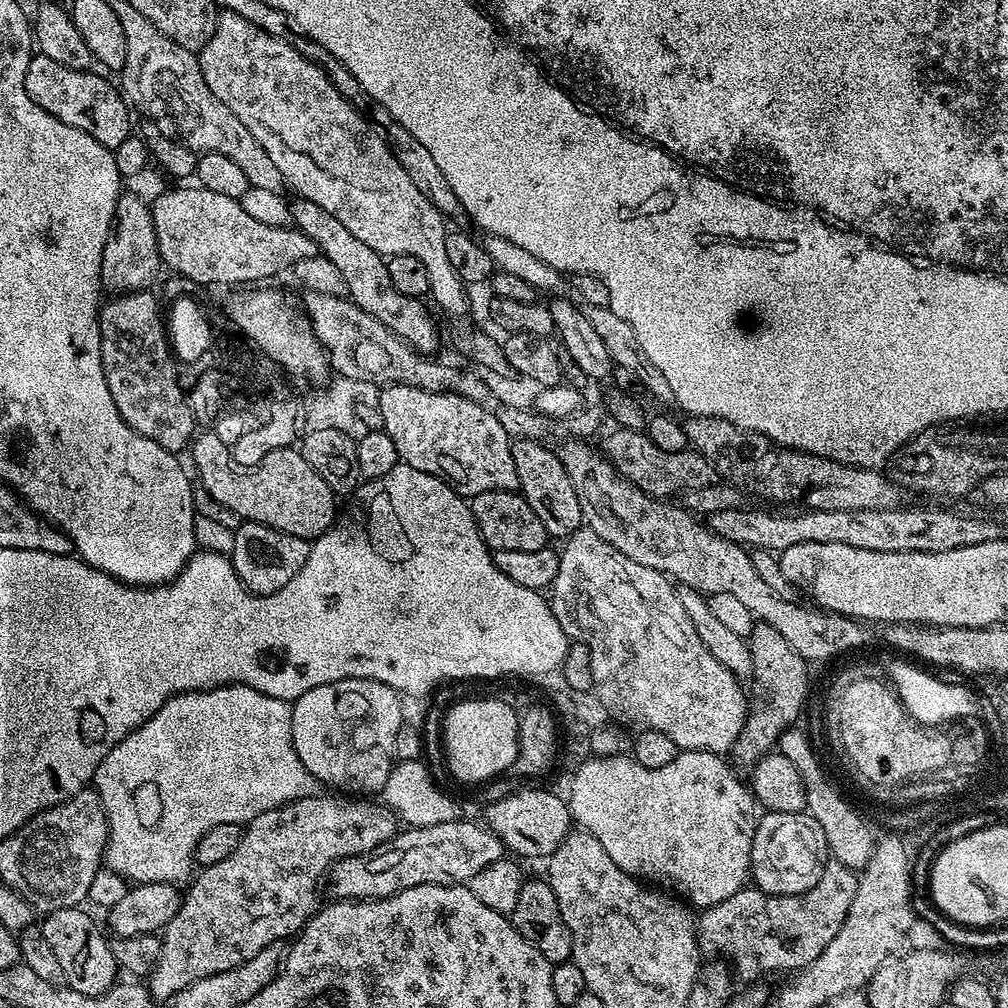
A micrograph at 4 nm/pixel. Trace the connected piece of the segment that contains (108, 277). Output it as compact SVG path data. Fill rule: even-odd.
M128 190L121 191L116 199L116 213L112 219L112 232L102 250L100 282L109 293L142 292L151 289L156 279L161 279L162 261L158 250L158 238L154 234L152 209L149 201Z

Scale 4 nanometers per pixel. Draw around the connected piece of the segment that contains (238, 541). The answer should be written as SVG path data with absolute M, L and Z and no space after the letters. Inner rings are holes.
M240 522L237 525L234 528L230 559L238 578L249 592L257 596L274 594L282 590L282 586L286 586L286 582L290 582L290 578L302 570L302 566L306 566L306 558L312 549L309 541L268 528L264 524Z

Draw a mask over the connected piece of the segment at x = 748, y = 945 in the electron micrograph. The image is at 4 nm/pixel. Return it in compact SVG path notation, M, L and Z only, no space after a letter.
M832 858L825 863L822 874L810 890L793 896L769 896L755 886L740 888L726 902L718 902L712 908L703 909L696 922L696 940L700 951L708 958L724 958L733 973L748 982L756 982L759 976L768 976L771 972L795 973L814 963L818 954L826 950L830 938L838 934L842 922L846 922L846 914L850 914L850 905L854 902L854 894L858 890L858 876L853 869Z

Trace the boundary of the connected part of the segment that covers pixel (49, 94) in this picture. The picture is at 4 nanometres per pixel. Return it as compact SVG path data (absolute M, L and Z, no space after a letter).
M36 54L33 55L30 66L26 66L26 78L24 79L26 94L30 94L32 101L42 110L46 110L46 114L54 114L54 118L66 122L66 126L74 126L74 130L82 130L82 134L90 134L94 142L114 150L122 146L122 142L126 142L126 138L133 131L132 120L128 117L130 105L122 95L121 89L113 81L112 85L110 81L103 80L94 73L95 71L92 70L86 72L70 70L66 66L58 66L58 62L53 62L51 58Z

